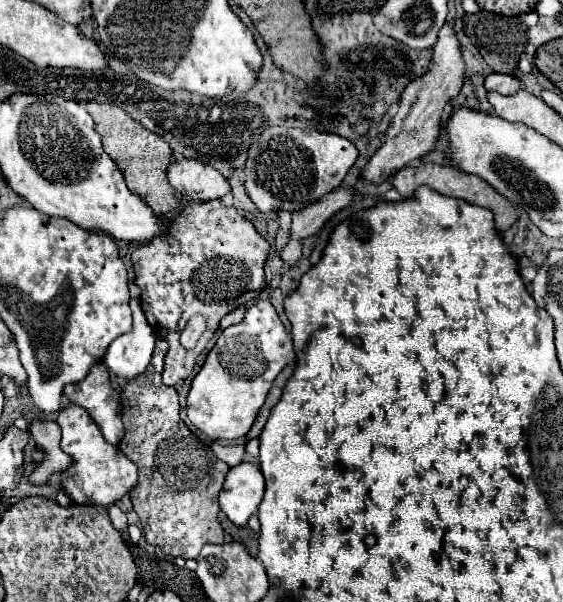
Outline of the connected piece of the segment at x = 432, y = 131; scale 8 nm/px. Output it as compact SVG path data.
M443 25L443 29L439 31L439 41L435 45L433 59L435 59L435 63L433 63L431 71L427 71L423 77L417 77L415 81L411 81L405 87L405 91L401 95L399 111L391 119L389 129L385 133L385 145L381 149L377 149L377 153L369 159L369 163L361 171L361 177L367 183L381 185L389 177L393 177L397 171L407 167L409 161L419 159L435 149L439 129L441 129L441 113L443 113L445 105L453 97L457 97L457 93L463 86L463 59L461 59L461 51L459 51L459 41L457 41L451 25Z

